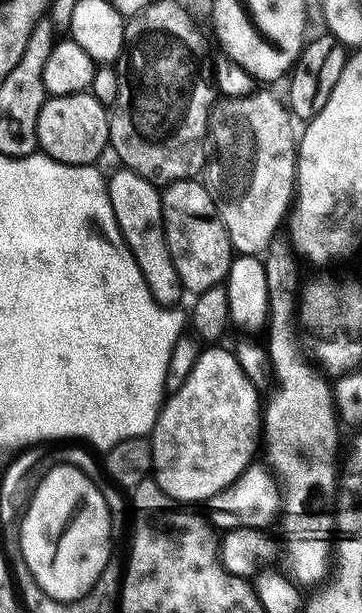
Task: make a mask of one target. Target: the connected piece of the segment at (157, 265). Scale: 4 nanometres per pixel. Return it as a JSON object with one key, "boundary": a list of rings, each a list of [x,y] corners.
{"boundary":[[[121,166],[118,169],[118,172],[108,173],[107,176],[111,206],[115,210],[115,222],[119,222],[119,230],[135,262],[139,262],[139,270],[155,302],[166,306],[180,305],[183,289],[179,270],[175,270],[175,262],[171,262],[171,250],[167,246],[165,219],[158,185],[154,181],[143,178],[137,172],[132,172],[127,167]]]}

